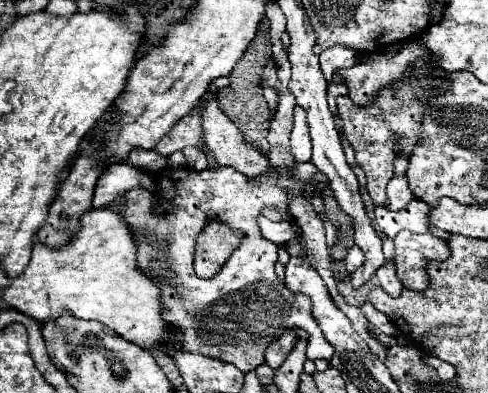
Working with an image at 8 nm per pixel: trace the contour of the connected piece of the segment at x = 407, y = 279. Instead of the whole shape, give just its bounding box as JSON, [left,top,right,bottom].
[396,234,450,290]

